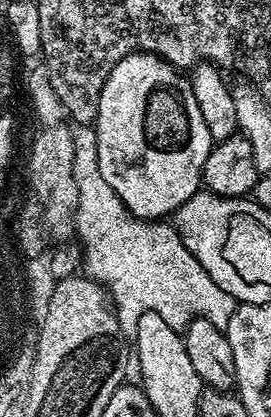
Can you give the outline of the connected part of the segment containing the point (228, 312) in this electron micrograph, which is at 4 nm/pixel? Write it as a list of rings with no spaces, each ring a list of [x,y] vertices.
[[[82,157],[82,161],[78,161],[78,169],[72,167],[72,175],[79,185],[76,233],[79,238],[82,236],[86,240],[84,273],[85,276],[92,277],[106,286],[106,292],[114,312],[118,314],[118,322],[123,333],[133,335],[140,323],[140,315],[145,313],[160,314],[169,320],[173,329],[179,331],[185,330],[195,317],[208,319],[219,327],[224,327],[230,322],[236,308],[234,297],[228,295],[228,291],[216,287],[216,283],[212,283],[208,271],[204,271],[196,255],[192,255],[192,251],[184,247],[173,224],[163,223],[161,220],[141,221],[131,215],[128,207],[124,207],[124,203],[116,195],[116,191],[112,191],[112,187],[104,183],[104,175],[100,175],[98,161],[90,161],[90,157]]]

